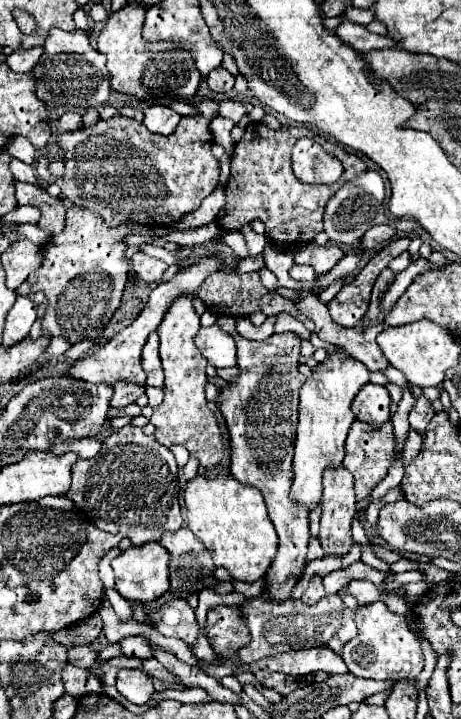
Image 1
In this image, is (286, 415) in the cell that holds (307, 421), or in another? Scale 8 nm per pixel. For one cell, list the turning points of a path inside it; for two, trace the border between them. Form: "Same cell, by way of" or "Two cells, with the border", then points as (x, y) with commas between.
Two cells, with the border (308, 378), (306, 379), (306, 382), (304, 383), (302, 390), (300, 391), (295, 453), (293, 458), (293, 481), (291, 488), (291, 496), (296, 500)

